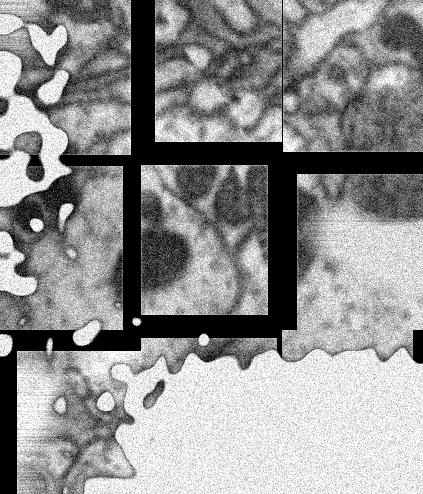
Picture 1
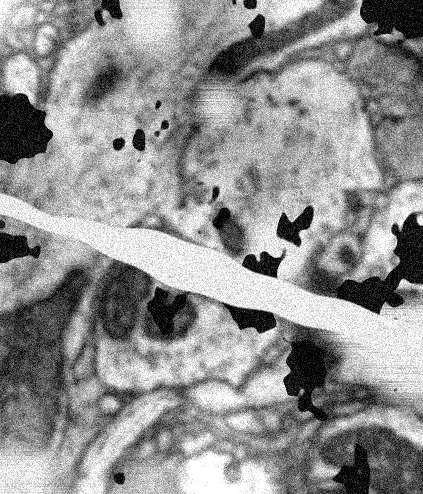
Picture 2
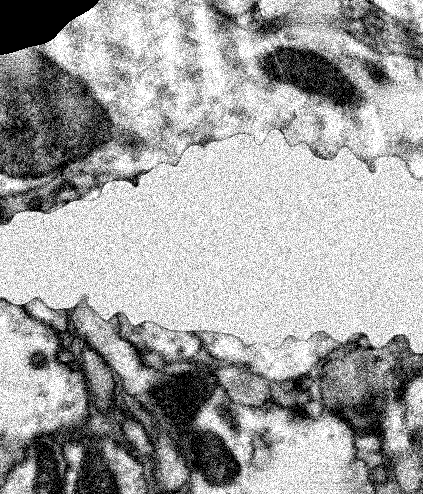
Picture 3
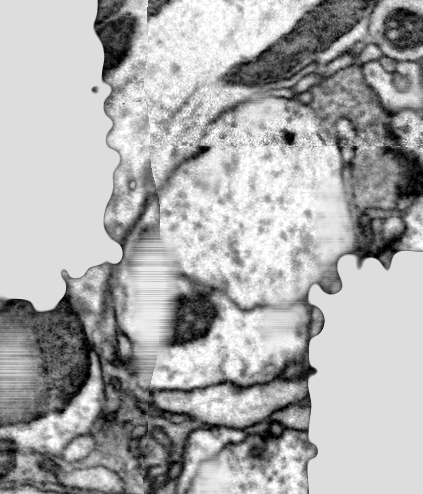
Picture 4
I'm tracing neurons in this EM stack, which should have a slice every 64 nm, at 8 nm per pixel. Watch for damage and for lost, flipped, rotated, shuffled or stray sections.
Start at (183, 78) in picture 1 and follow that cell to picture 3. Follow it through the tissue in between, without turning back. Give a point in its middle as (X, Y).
(100, 381)

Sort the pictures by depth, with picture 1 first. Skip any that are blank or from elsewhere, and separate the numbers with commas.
1, 2, 3, 4

